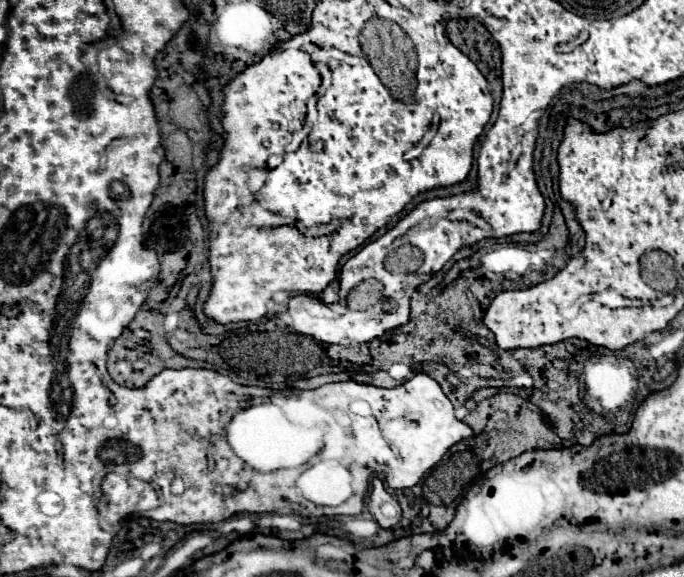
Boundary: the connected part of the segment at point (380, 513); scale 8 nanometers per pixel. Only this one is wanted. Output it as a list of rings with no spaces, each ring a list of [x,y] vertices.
[[[377,476],[373,478],[373,490],[371,490],[367,508],[381,528],[391,528],[401,520],[401,506],[397,498],[385,490],[383,482]]]

